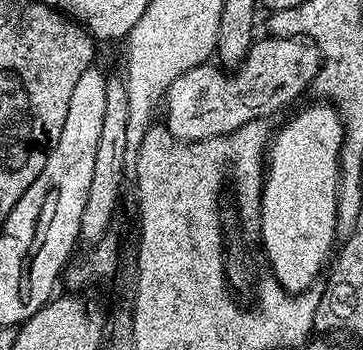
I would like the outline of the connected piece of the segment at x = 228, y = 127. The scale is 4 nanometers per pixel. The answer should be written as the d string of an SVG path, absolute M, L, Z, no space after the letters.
M301 37L265 38L255 38L248 49L248 57L244 57L233 73L227 73L218 65L203 65L176 77L164 96L164 126L184 143L231 135L236 129L248 125L248 121L274 117L277 111L296 102L305 91L309 92L316 73L322 68L318 46Z

